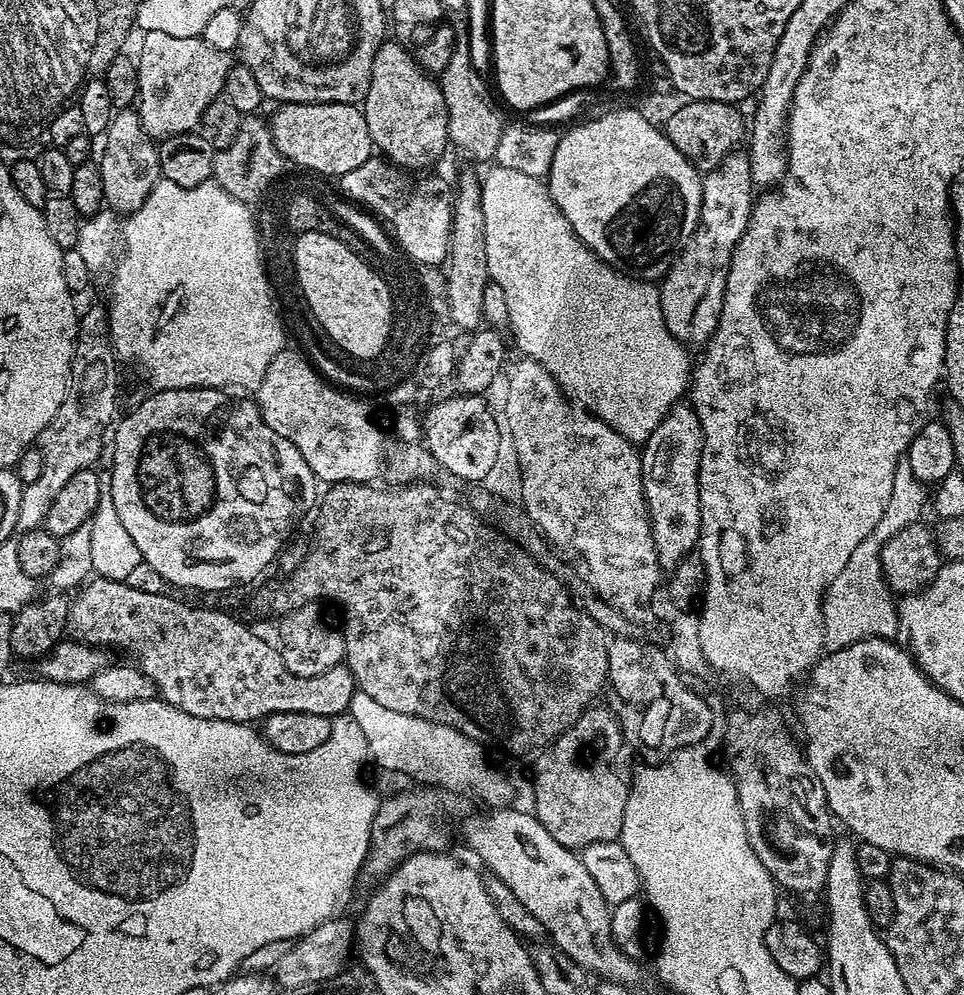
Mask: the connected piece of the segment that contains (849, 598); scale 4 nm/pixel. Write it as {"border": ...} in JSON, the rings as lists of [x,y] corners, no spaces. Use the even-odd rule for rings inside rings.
{"border":[[[906,462],[900,463],[894,474],[894,490],[890,490],[890,502],[886,514],[878,521],[878,526],[864,540],[864,547],[850,554],[850,562],[842,569],[842,574],[830,582],[824,593],[822,609],[824,611],[824,643],[829,649],[849,648],[854,642],[870,638],[892,638],[900,630],[898,600],[884,581],[884,572],[880,568],[880,551],[884,543],[898,530],[917,523],[924,512],[925,485],[915,476]]]}

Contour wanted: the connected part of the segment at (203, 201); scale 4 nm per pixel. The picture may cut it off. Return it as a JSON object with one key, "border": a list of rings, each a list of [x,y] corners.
{"border":[[[161,178],[152,188],[152,193],[146,198],[144,205],[125,219],[128,221],[125,222],[121,232],[116,229],[117,213],[111,210],[101,210],[81,223],[79,259],[86,266],[90,266],[94,274],[100,274],[100,271],[117,255],[116,265],[112,268],[116,277],[108,284],[108,296],[112,301],[106,304],[112,345],[116,347],[116,355],[121,361],[129,360],[130,363],[140,367],[141,374],[148,379],[149,389],[219,388],[232,390],[232,387],[251,389],[260,383],[262,374],[266,374],[266,366],[272,361],[272,357],[282,351],[280,339],[284,336],[284,328],[280,325],[280,316],[276,313],[275,306],[270,302],[272,292],[267,288],[269,277],[266,275],[266,260],[262,255],[262,246],[260,250],[260,240],[256,237],[256,224],[252,221],[252,211],[249,205],[236,200],[215,182],[199,184],[193,188],[183,188]]]}

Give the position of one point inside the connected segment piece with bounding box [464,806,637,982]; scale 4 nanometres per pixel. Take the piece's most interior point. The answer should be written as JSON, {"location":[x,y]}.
{"location":[549,879]}

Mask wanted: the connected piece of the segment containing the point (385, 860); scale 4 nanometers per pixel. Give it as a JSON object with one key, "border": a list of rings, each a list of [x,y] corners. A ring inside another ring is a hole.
{"border":[[[412,786],[409,792],[384,796],[372,827],[372,844],[364,860],[363,875],[375,882],[383,881],[406,858],[419,852],[444,852],[448,828],[444,825],[444,804],[428,786]]]}

